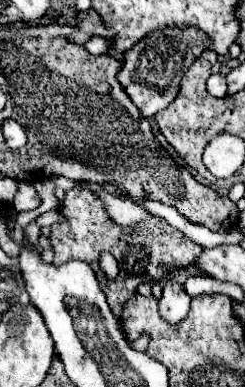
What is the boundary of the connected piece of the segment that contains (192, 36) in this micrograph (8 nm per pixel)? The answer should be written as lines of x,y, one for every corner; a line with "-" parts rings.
170,27
146,35
130,51
126,51
124,67
118,73
118,81
144,117
154,117
176,99
184,73
194,63
194,59
198,59
208,49
206,39
206,33
198,27

